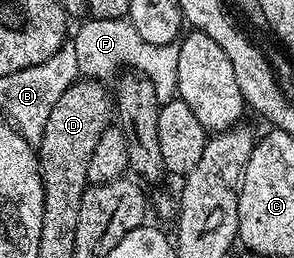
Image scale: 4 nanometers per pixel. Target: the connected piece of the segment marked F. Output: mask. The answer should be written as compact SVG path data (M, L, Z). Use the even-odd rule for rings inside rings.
M87 18L77 25L78 32L73 32L72 42L76 49L76 65L85 78L95 81L113 80L123 69L138 71L156 87L159 101L175 98L178 82L176 65L180 65L178 43L168 45L148 45L140 33L131 25L129 18L95 19ZM122 67L122 68L121 68Z

